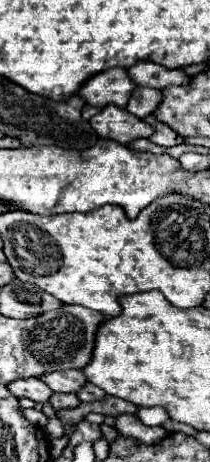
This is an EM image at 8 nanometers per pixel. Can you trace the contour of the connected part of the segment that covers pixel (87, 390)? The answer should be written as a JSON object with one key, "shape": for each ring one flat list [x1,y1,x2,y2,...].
{"shape":[[84,384,80,390,78,390,78,398,84,400,84,402,90,402,90,400,100,400,102,396,106,396,106,392,98,390,96,386,92,384]]}

